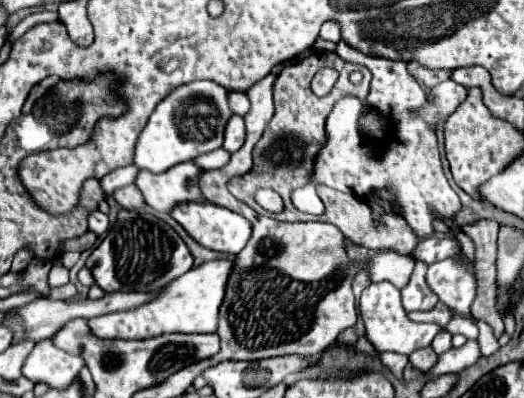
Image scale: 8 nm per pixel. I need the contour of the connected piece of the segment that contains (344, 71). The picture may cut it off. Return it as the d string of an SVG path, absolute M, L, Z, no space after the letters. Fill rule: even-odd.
M332 51L312 53L310 57L302 59L300 63L294 63L294 65L282 69L276 83L274 83L274 107L276 107L276 111L274 111L274 117L270 119L264 135L260 137L260 141L254 147L254 167L246 175L234 177L228 183L228 191L236 199L244 201L254 211L258 211L260 215L268 215L268 217L274 217L278 221L308 221L310 215L298 211L292 205L290 195L296 187L304 187L312 181L312 165L314 165L316 153L322 149L322 145L326 141L324 125L326 125L328 113L332 111L332 105L348 93L364 99L368 93L370 79L372 79L372 75L364 65L348 63ZM320 67L332 67L340 73L340 79L336 81L336 85L328 97L316 97L310 89L310 81ZM260 187L270 187L276 193L280 193L280 197L284 199L284 211L282 213L268 213L254 201L254 193Z

